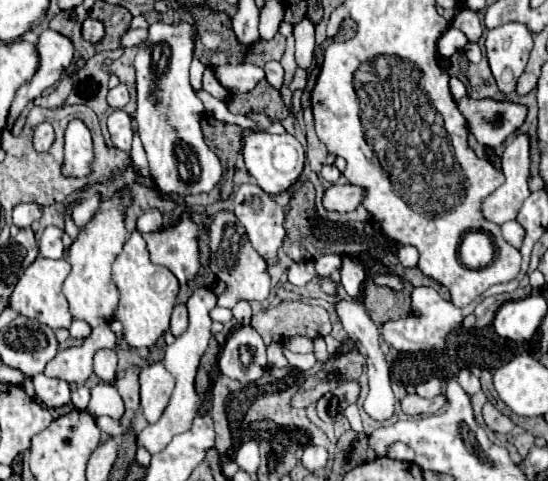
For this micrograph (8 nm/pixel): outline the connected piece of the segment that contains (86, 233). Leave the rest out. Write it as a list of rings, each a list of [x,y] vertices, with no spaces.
[[[125,190],[115,192],[111,198],[103,200],[93,214],[93,218],[79,228],[77,238],[67,250],[67,260],[71,264],[71,272],[63,282],[63,294],[69,302],[73,318],[85,320],[91,328],[105,324],[113,318],[113,312],[119,302],[119,290],[111,280],[111,266],[119,252],[123,250],[123,244],[127,240],[127,228],[125,228],[125,210],[133,204],[129,196],[125,196]]]

